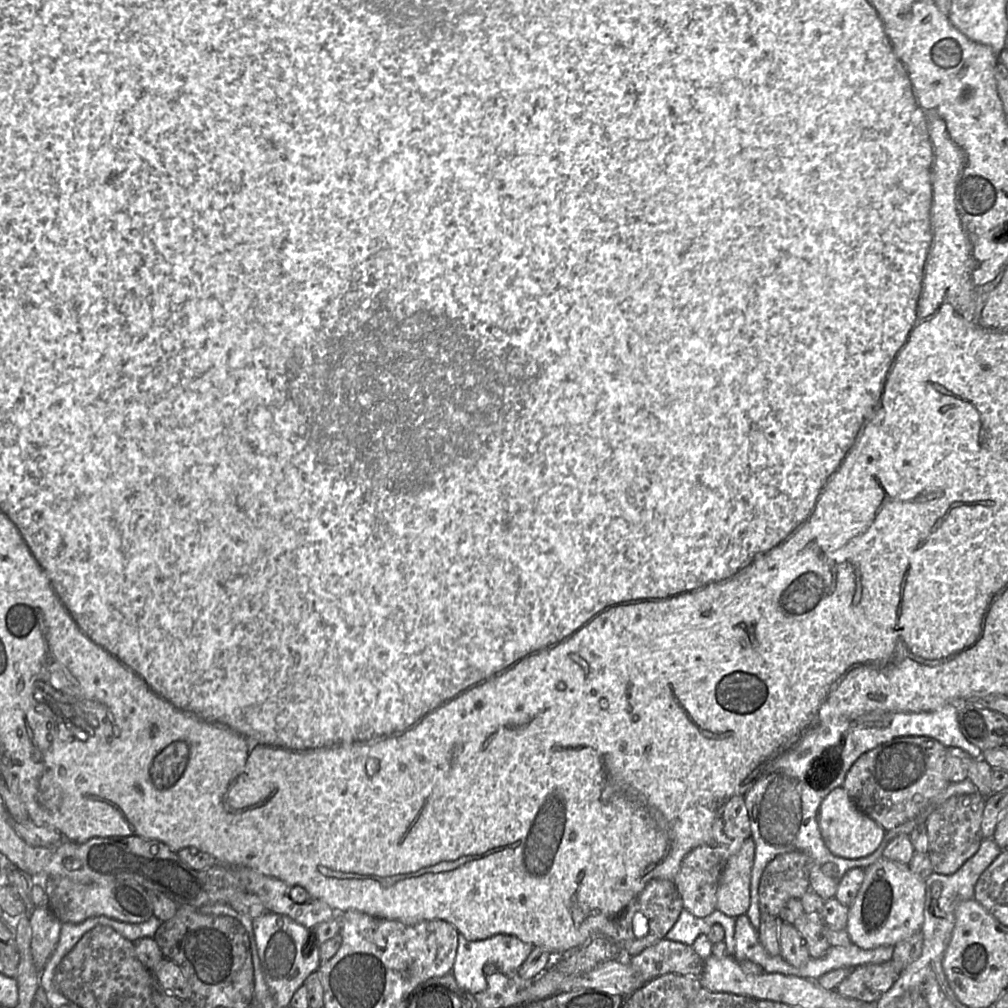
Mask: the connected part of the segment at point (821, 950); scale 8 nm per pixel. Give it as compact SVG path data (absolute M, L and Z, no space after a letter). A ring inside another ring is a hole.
M804 913L794 923L803 938L811 958L820 958L831 947L825 935L825 925L816 916Z

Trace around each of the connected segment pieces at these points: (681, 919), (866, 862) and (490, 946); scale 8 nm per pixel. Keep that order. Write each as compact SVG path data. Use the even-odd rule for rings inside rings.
M683 908L665 938L692 946L698 936L707 935L714 924L720 924L724 929L726 955L733 957L735 953L735 920L734 917L729 917L717 909L710 915L701 918Z
M947 704L937 710L925 712L874 712L831 724L820 723L807 732L796 745L774 760L756 780L743 797L750 821L751 838L755 844L750 880L750 905L746 915L757 932L760 927L758 896L760 878L766 865L777 855L791 851L806 854L811 859L810 889L825 901L835 897L839 882L848 870L865 869L873 864L882 856L883 850L893 838L901 834L909 835L917 825L926 821L938 804L953 795L977 792L976 786L969 779L950 783L942 793L930 800L930 804L918 816L886 831L879 847L873 853L857 859L846 859L832 854L826 847L819 828L818 812L821 802L833 789L843 785L846 774L854 762L865 752L896 737L933 738L946 747L960 748L974 759L981 759L982 750L970 743L960 729L957 705ZM825 863L836 866L837 874L834 877L824 875L822 866Z
M459 933L451 973L461 989L475 995L487 988L486 977L493 973L485 973L486 965L494 965L497 971L504 975L517 974L517 970L529 956L533 947L533 945L524 943L517 937L507 934L497 934L484 940L469 941Z

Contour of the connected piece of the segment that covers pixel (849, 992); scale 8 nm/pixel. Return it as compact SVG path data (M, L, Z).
M892 959L882 964L859 966L849 972L835 991L845 998L860 1000L865 1003L875 1002L893 986L901 972L901 966L893 962Z

